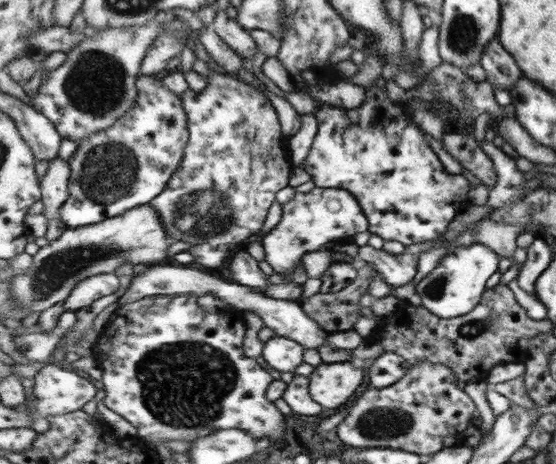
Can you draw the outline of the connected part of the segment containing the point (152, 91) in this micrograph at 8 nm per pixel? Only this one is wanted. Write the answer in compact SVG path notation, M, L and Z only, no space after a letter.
M142 74L137 80L140 96L131 111L125 113L117 123L91 137L84 137L69 159L72 176L70 177L69 197L60 209L60 219L68 228L84 228L100 224L102 221L119 217L130 209L149 204L168 188L169 181L180 169L190 131L188 113L185 111L182 96L173 93L161 77Z

